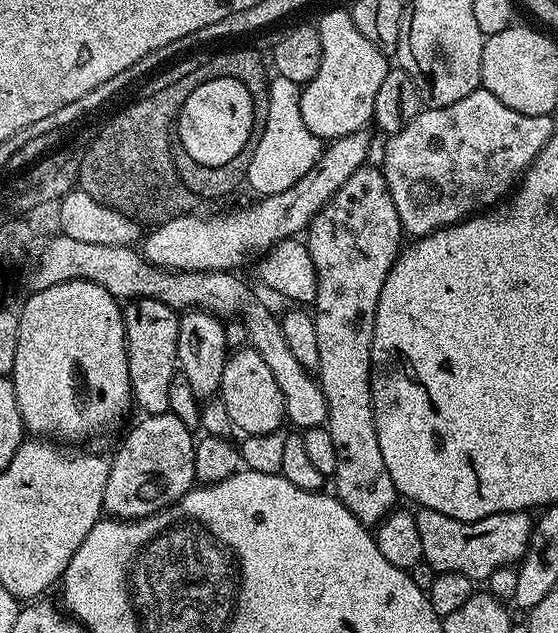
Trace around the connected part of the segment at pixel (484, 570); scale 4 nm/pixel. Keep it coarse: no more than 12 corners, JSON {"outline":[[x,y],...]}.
{"outline":[[417,508],[423,561],[487,582],[528,550],[524,511],[459,521]]}

